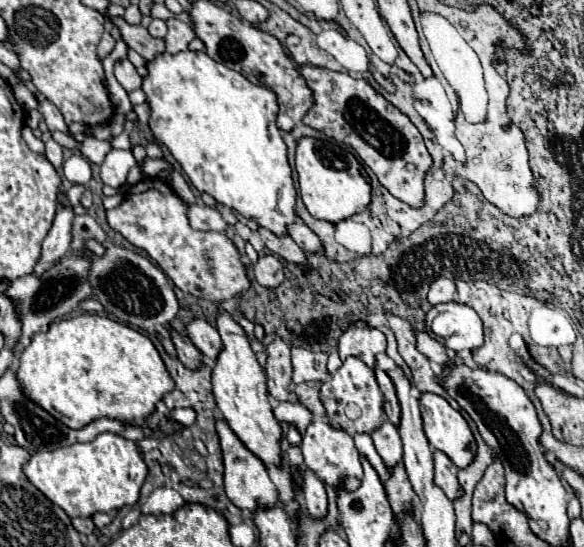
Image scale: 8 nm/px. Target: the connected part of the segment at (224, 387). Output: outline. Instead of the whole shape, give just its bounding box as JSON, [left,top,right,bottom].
[213,311,283,467]

